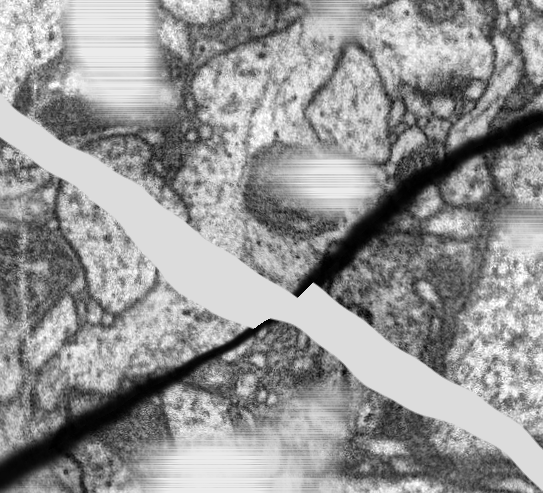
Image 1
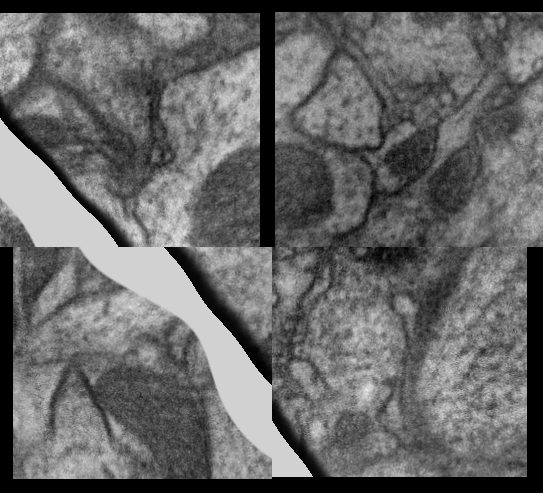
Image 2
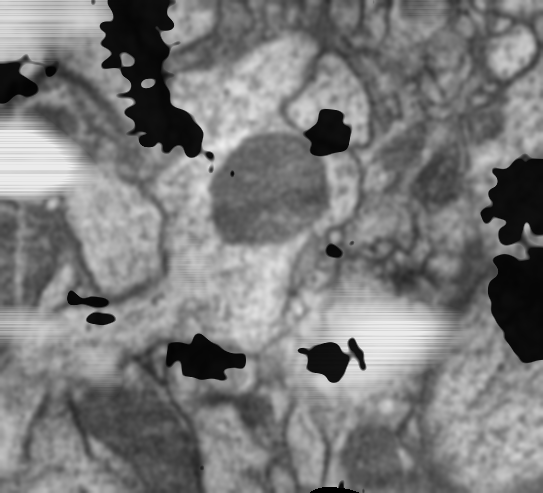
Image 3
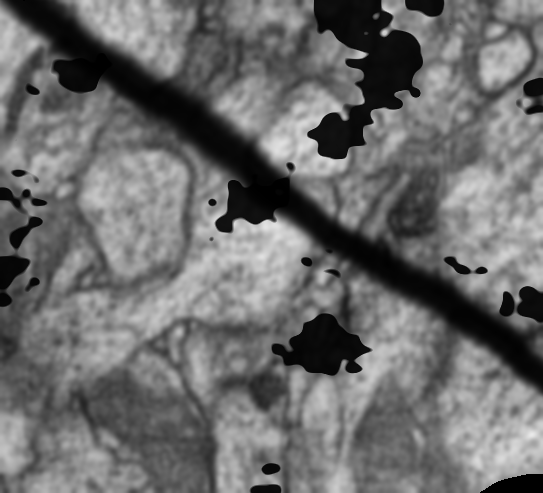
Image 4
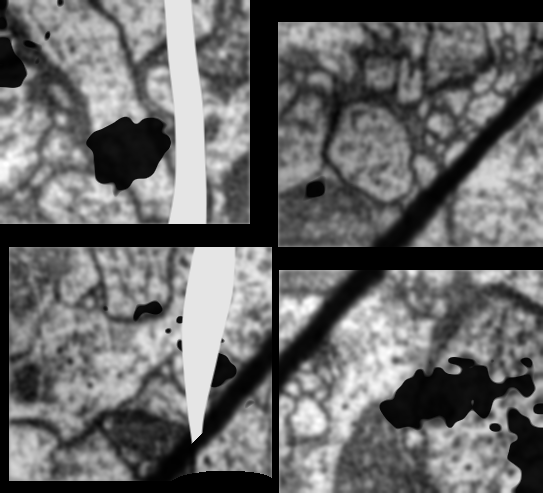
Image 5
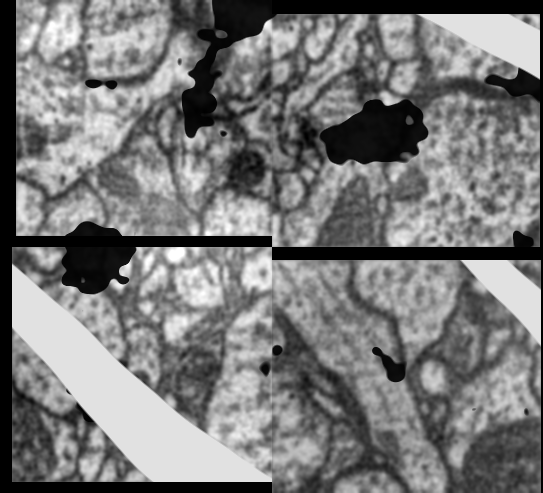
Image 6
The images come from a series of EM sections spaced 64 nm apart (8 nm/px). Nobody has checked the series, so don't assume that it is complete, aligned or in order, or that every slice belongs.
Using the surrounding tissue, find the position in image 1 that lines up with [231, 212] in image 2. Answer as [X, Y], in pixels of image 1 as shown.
[271, 198]

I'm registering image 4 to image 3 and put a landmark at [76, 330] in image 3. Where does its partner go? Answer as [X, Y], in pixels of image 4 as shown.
[87, 315]

